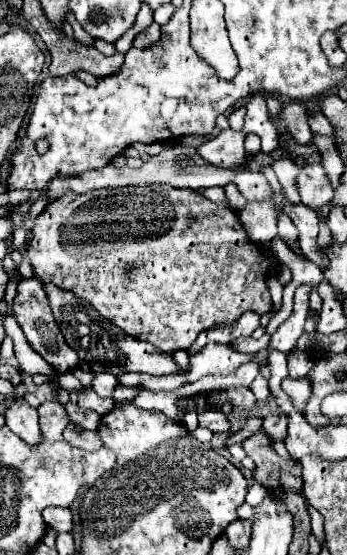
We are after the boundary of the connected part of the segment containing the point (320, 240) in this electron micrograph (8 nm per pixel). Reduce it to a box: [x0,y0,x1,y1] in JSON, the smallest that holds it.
[316,209,331,246]

